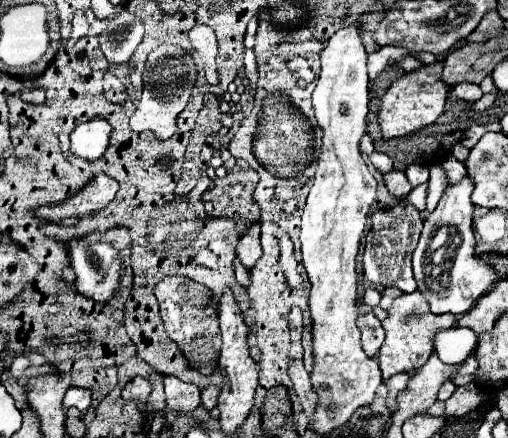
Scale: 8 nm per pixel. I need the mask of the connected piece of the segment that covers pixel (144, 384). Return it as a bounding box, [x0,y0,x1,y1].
[121,377,151,417]

